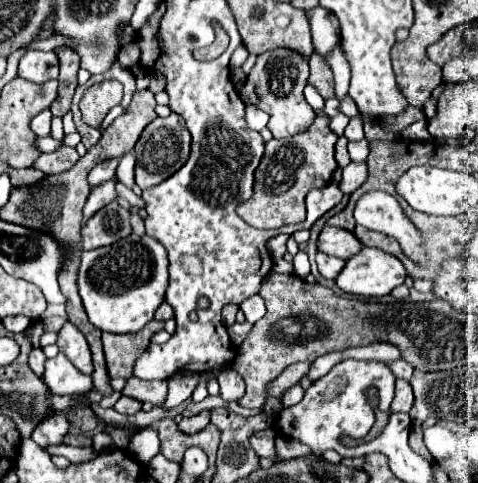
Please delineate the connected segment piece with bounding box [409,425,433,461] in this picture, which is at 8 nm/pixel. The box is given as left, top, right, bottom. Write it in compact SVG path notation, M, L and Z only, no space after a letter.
M414 425L411 429L409 436L409 445L413 450L417 450L417 453L421 455L424 459L429 461L433 460L430 452L423 443L423 429L421 425Z

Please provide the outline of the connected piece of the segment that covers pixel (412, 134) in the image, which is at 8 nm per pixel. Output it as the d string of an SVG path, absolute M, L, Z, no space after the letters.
M418 120L418 122L410 124L410 126L406 126L400 134L402 134L402 138L412 138L412 140L420 140L420 142L432 140L432 136L426 130L426 120Z

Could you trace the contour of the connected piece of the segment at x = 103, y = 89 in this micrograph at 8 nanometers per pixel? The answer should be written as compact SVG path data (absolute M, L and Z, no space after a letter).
M106 80L102 84L90 86L80 100L84 122L92 128L100 128L110 108L114 108L120 100L122 100L122 84L118 84L118 80Z

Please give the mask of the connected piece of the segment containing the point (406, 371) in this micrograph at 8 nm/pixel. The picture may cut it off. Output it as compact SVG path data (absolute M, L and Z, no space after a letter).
M394 360L394 362L388 362L388 366L390 366L390 370L394 372L396 378L402 378L402 380L410 380L410 378L412 378L414 368L412 368L408 362L404 362L404 360Z

